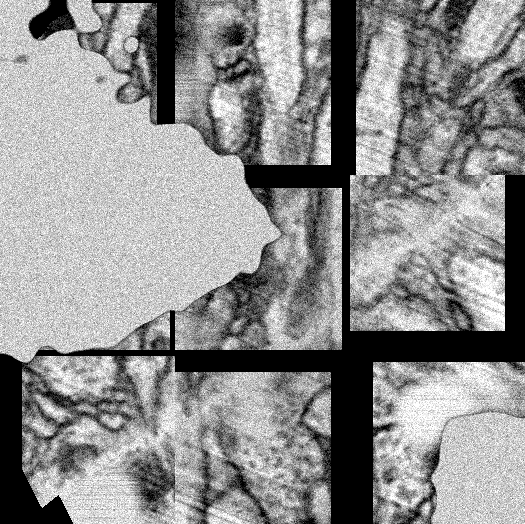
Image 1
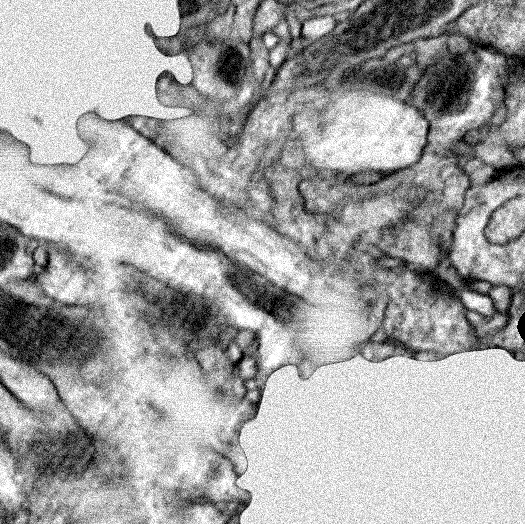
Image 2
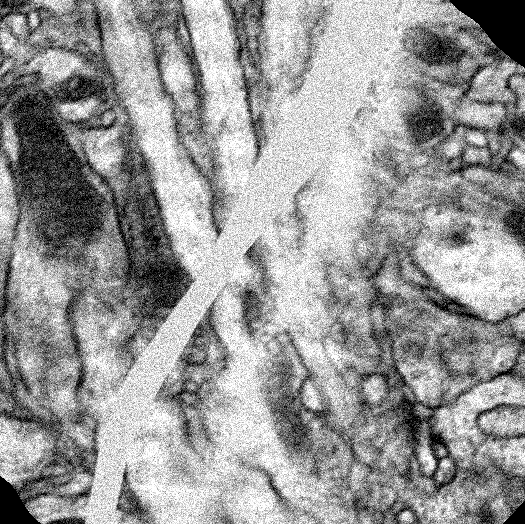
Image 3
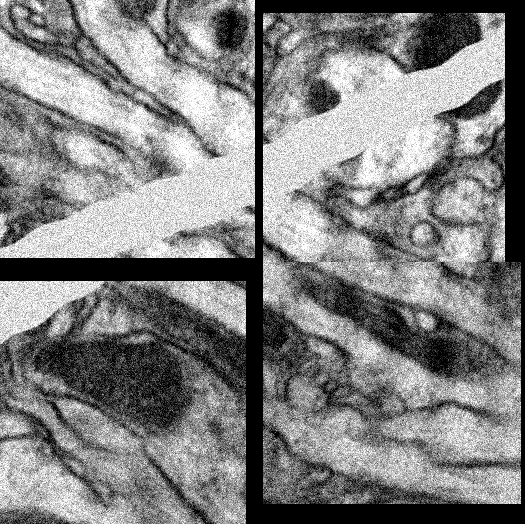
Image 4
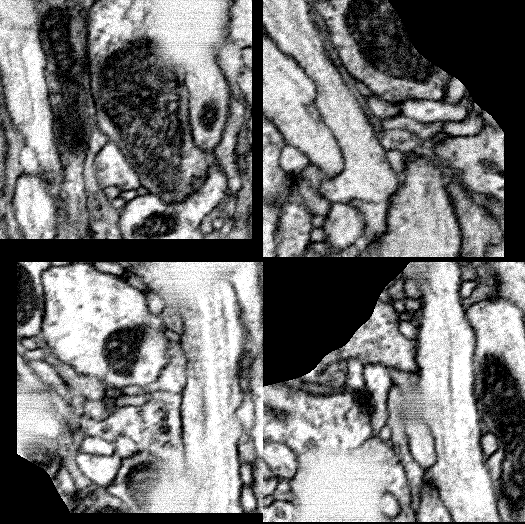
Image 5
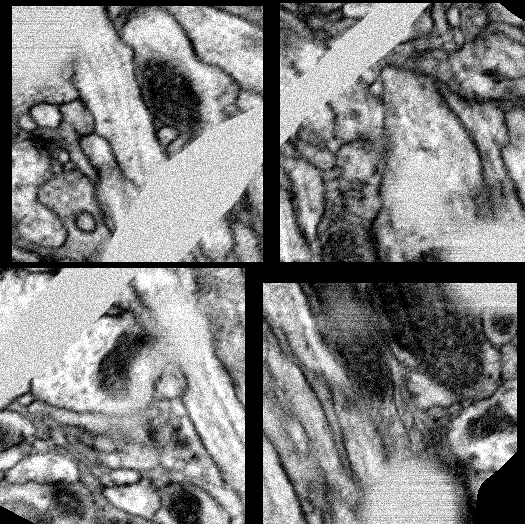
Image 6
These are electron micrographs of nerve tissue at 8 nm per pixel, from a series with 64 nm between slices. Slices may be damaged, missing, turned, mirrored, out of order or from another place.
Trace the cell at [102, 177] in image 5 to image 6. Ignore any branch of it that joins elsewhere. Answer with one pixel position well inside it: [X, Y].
[427, 392]

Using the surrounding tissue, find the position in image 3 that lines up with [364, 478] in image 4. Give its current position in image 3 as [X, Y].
[135, 485]

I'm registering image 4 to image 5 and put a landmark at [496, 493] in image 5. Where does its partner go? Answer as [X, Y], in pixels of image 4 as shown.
[387, 304]

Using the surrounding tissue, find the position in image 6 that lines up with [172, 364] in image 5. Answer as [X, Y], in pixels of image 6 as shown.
[157, 367]

